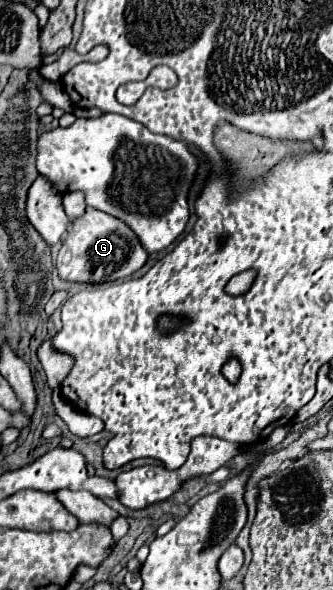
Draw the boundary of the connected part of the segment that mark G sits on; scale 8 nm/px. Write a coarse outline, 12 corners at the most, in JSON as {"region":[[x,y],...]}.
{"region":[[92,206],[60,252],[68,282],[116,282],[146,262],[134,232]]}

